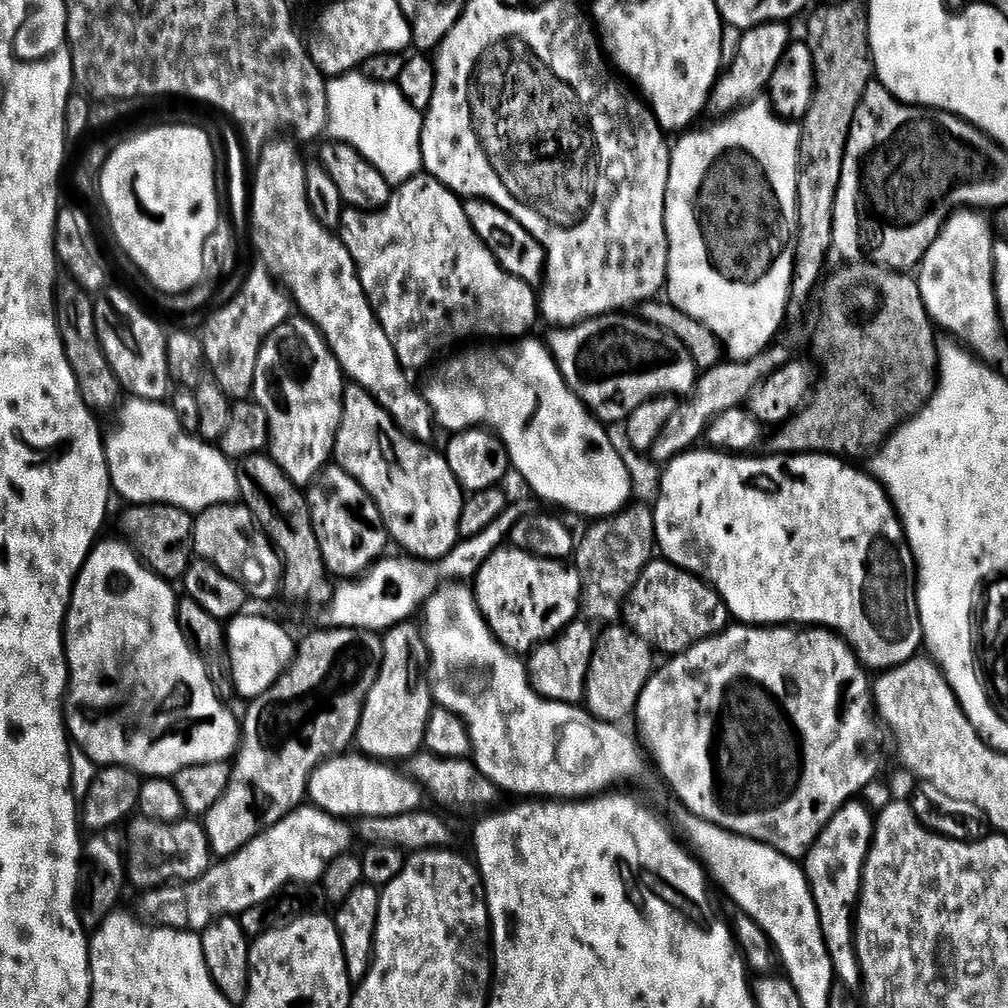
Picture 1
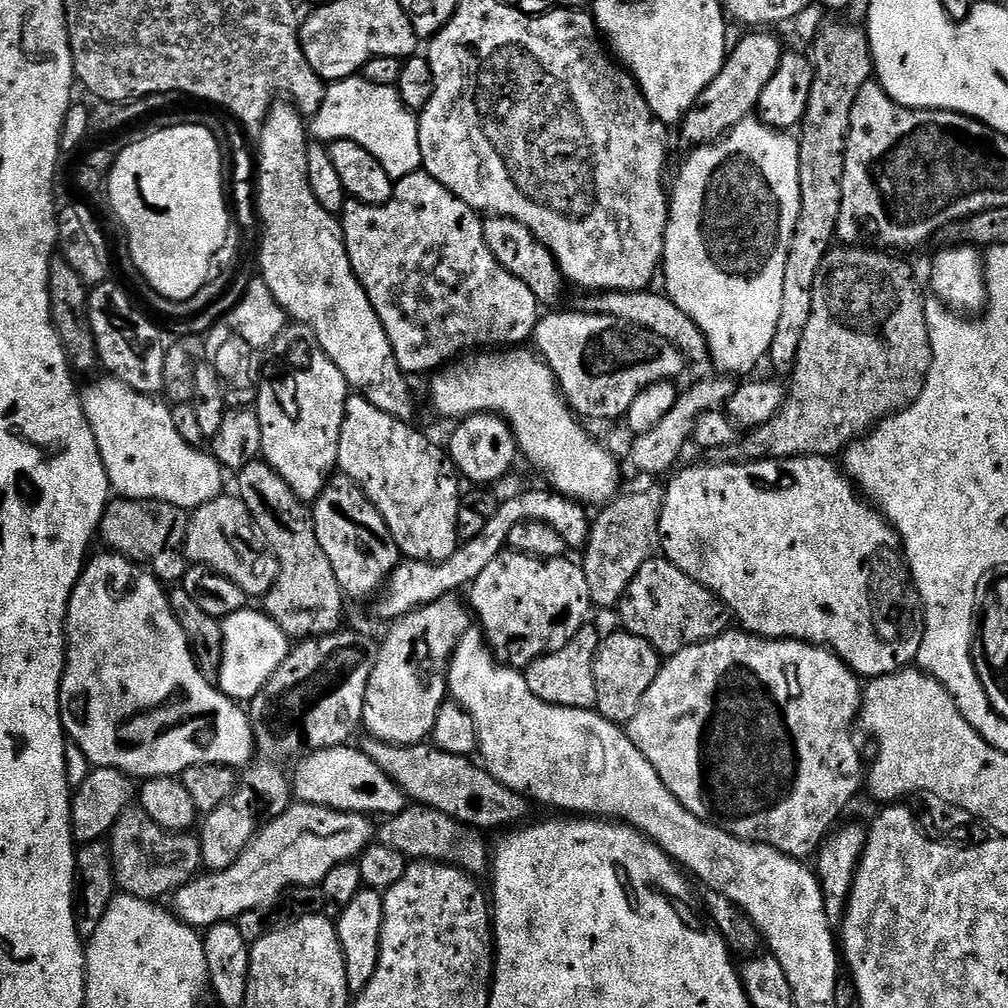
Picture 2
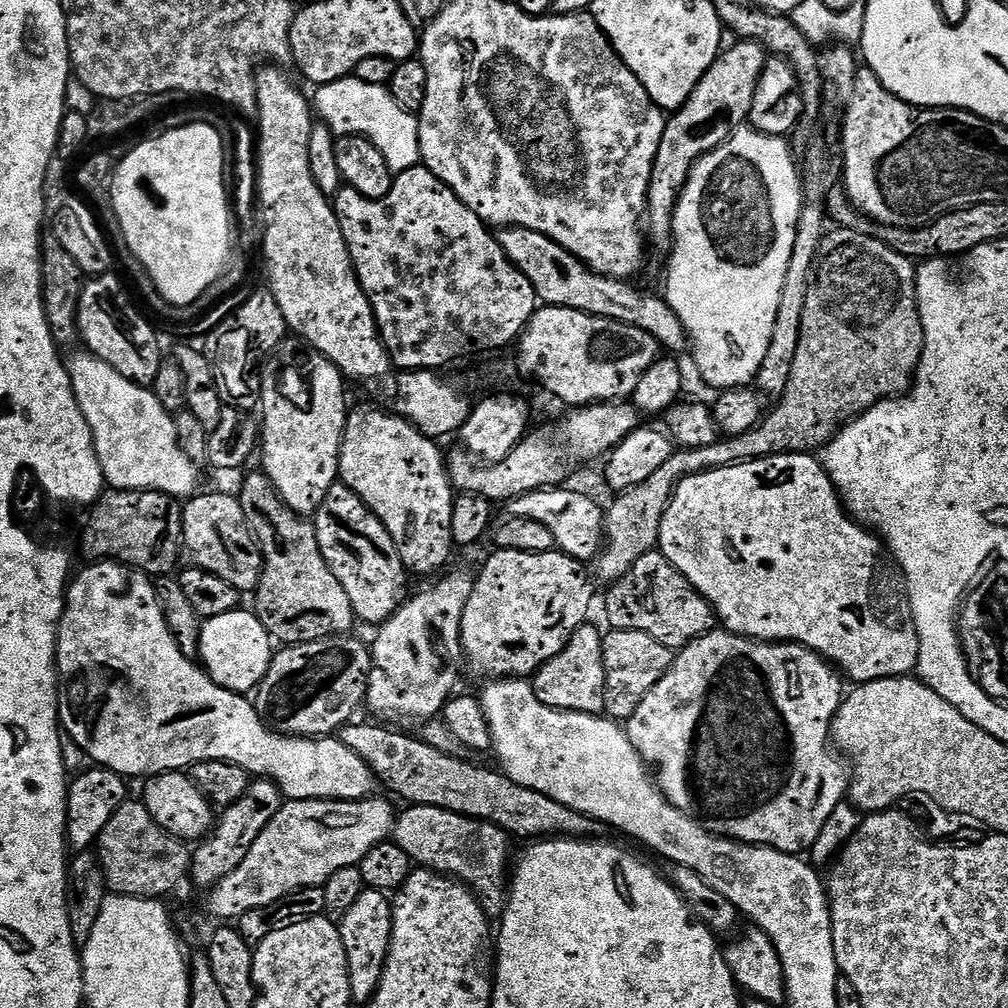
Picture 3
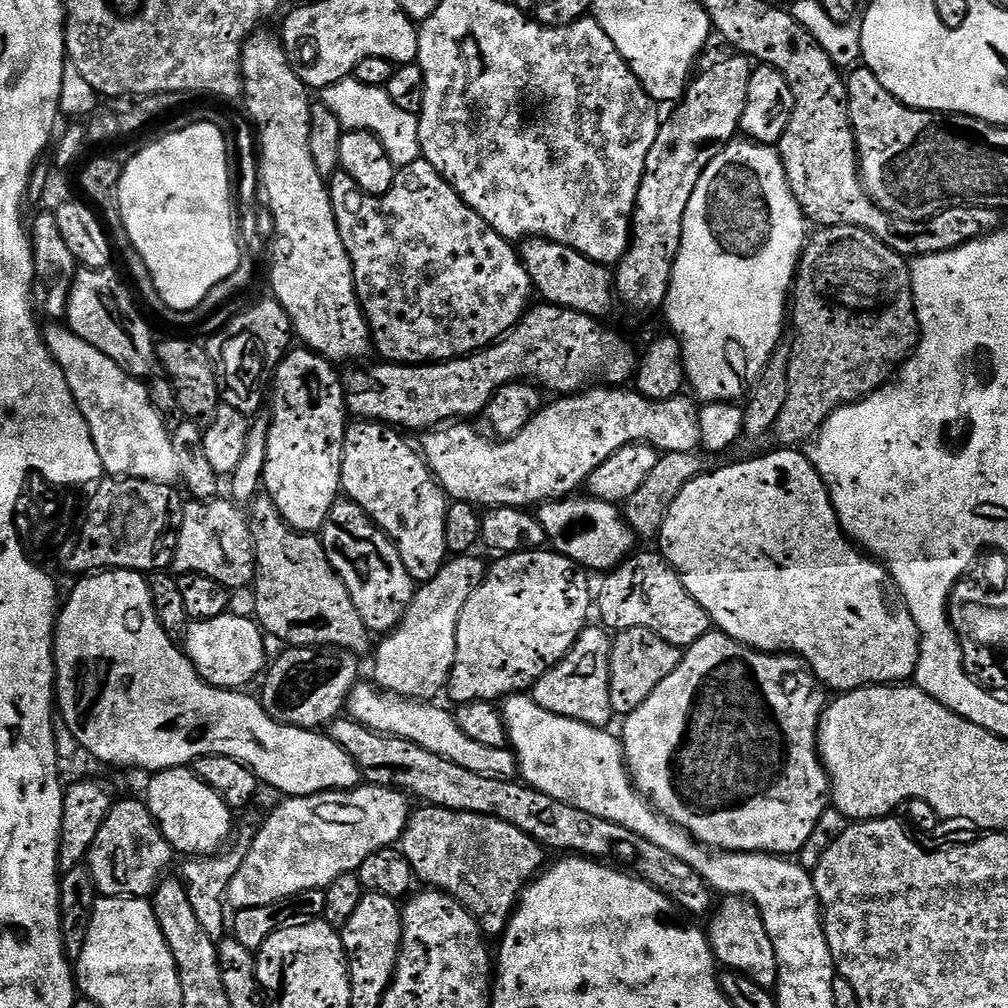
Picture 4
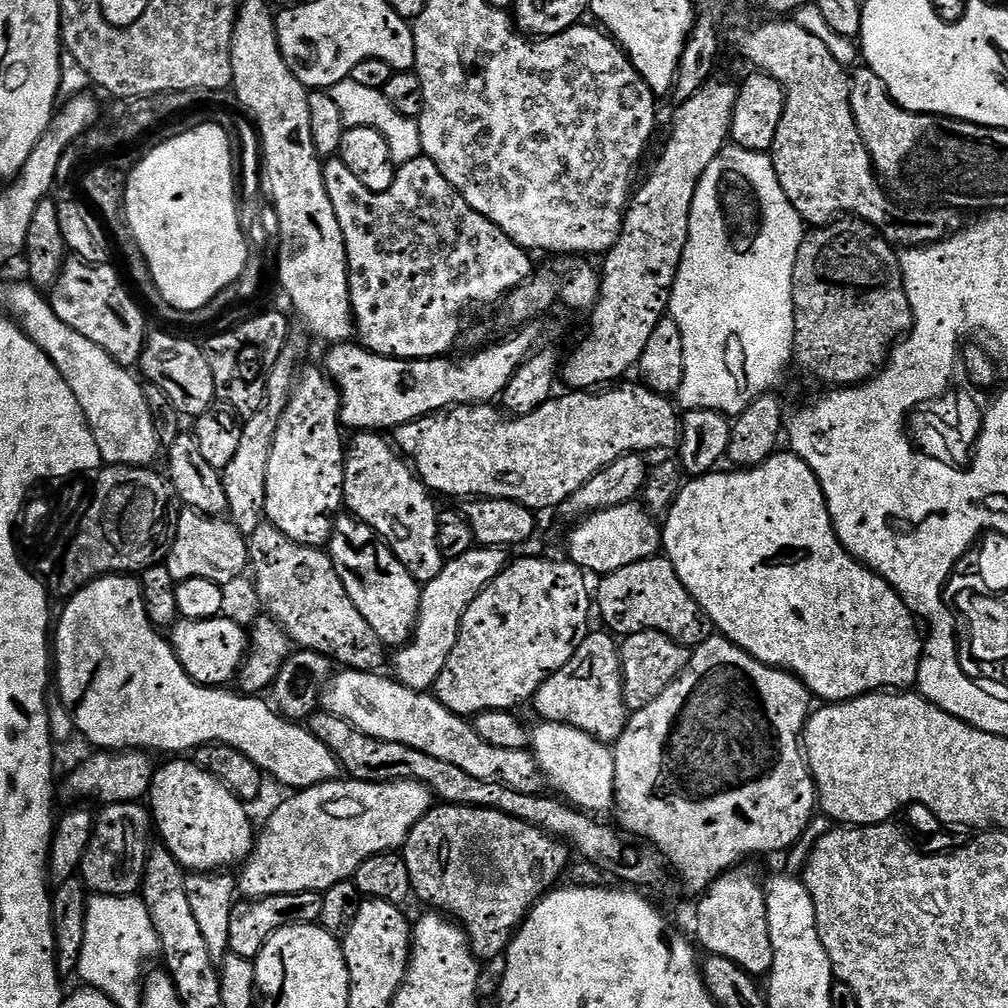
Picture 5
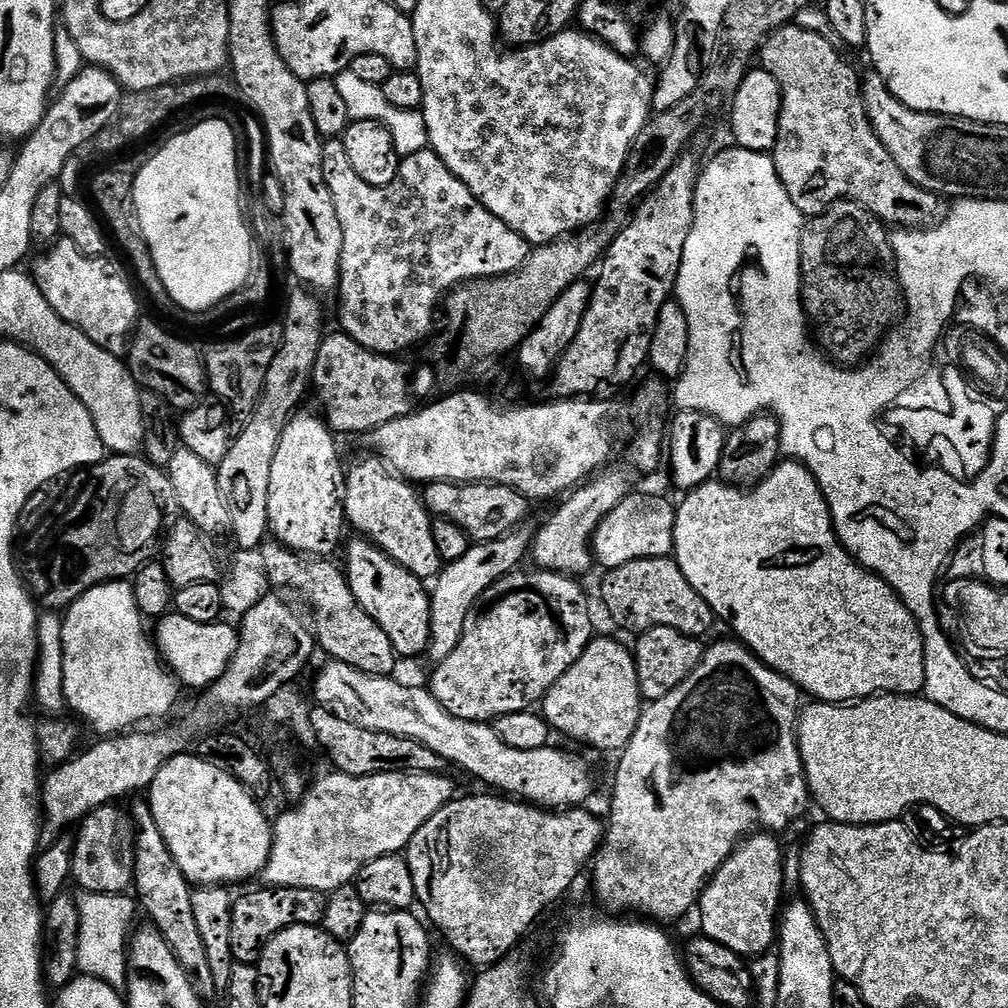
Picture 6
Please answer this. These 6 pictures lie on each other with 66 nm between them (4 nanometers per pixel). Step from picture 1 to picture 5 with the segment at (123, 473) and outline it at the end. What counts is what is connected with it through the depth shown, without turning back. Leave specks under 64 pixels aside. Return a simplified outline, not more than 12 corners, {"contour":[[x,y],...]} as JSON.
{"contour":[[35,284],[7,311],[58,366],[101,461],[151,465],[162,445],[129,369],[54,314]]}

